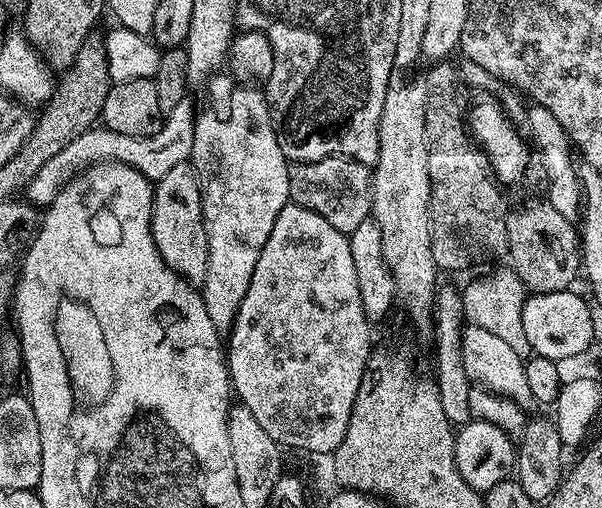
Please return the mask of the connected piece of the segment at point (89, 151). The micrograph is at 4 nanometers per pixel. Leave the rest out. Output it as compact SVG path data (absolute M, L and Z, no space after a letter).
M182 102L170 111L163 120L160 130L148 137L128 137L127 134L118 134L114 130L96 125L82 133L80 137L76 137L75 141L70 141L60 153L40 167L38 173L24 188L25 198L35 207L44 209L56 199L63 184L74 178L78 172L103 161L128 164L147 179L157 181L173 166L189 160L196 127L196 121L192 119L192 109L187 102Z

